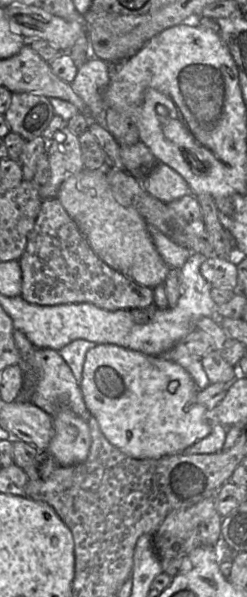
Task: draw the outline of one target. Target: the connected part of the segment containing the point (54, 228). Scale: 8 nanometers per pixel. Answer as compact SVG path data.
M57 198L42 201L19 264L22 272L20 296L31 304L91 303L108 311L155 306L153 289L135 282L103 262Z

